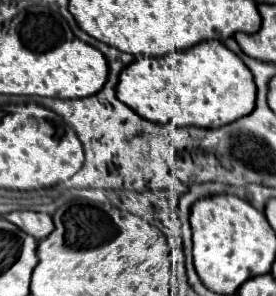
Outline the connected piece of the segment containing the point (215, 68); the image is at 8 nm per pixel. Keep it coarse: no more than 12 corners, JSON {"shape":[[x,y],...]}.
{"shape":[[220,41],[133,55],[116,95],[154,123],[222,127],[254,109]]}

